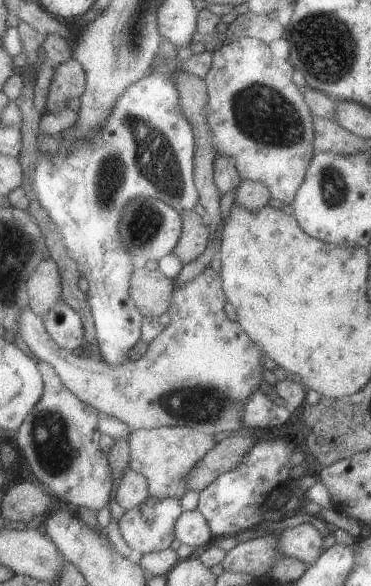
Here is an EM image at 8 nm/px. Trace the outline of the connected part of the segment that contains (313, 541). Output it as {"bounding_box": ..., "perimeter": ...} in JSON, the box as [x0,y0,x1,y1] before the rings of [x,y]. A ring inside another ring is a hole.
{"bounding_box":[278,522,324,565],"perimeter":[[[310,522],[280,531],[278,548],[287,556],[291,556],[307,565],[315,563],[323,552],[324,536]]]}

